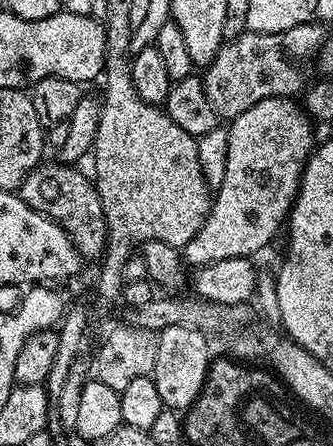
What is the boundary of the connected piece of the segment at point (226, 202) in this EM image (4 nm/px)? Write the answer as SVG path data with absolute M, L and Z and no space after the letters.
M291 97L257 101L253 109L245 109L245 113L230 120L226 128L228 163L225 165L225 177L214 192L205 225L197 237L181 249L184 264L191 266L192 263L192 268L198 269L213 261L226 261L228 257L255 257L262 247L274 241L275 234L284 230L295 203L295 194L299 191L299 182L303 179L307 158L317 143L311 126L313 123L306 110Z

